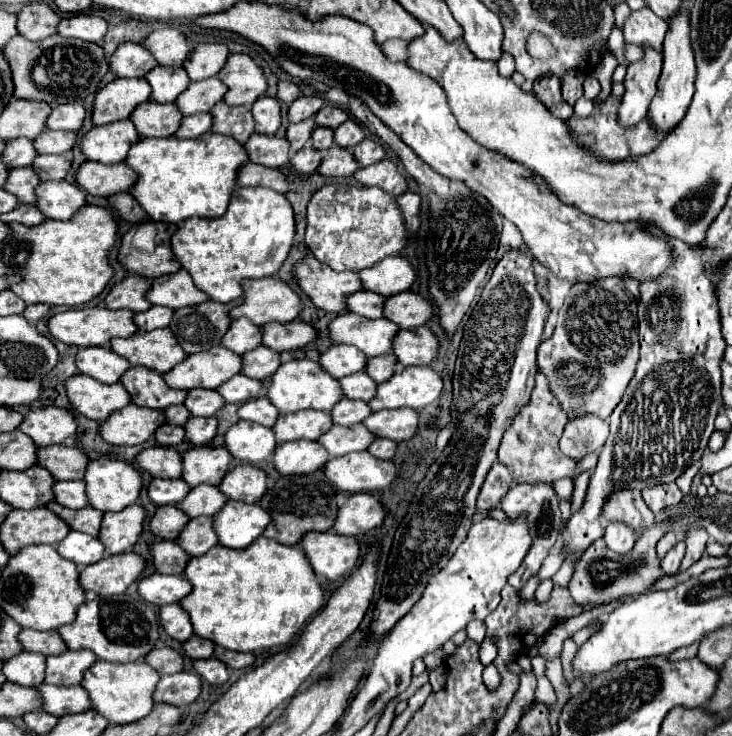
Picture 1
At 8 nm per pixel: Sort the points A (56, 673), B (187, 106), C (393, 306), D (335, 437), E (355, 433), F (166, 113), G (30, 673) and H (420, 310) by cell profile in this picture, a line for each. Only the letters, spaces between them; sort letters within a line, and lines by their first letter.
A
B
C H
D E
F
G

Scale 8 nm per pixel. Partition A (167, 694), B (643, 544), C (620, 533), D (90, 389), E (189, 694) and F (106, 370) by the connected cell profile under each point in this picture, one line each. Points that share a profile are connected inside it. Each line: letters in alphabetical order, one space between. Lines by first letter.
A E
B
C
D
F

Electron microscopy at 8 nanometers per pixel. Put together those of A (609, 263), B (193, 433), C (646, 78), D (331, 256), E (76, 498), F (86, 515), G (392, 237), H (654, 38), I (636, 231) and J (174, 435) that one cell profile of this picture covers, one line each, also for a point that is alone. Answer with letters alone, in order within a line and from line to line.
A I
B
C
D G
E
F
H
J

